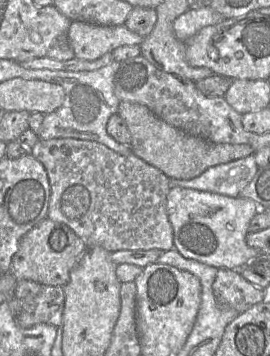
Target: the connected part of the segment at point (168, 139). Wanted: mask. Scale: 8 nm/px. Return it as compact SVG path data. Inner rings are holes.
M120 101L117 114L126 122L131 134L131 151L140 159L159 169L168 178L188 180L201 175L212 166L229 163L254 154L247 144L215 143L187 134L158 118L146 106Z

